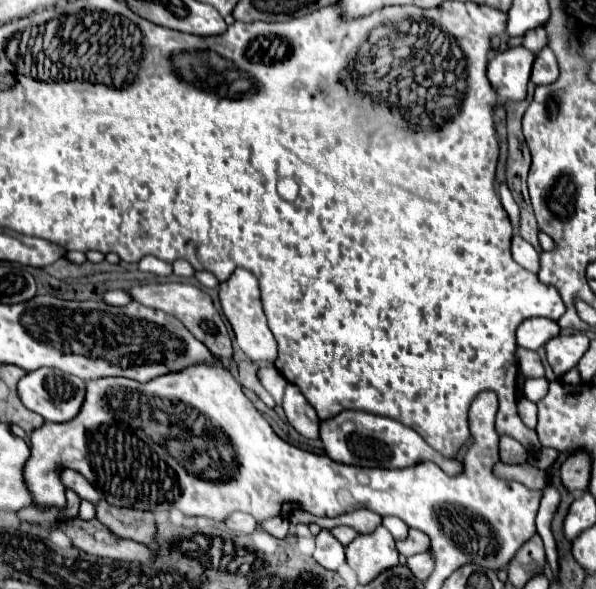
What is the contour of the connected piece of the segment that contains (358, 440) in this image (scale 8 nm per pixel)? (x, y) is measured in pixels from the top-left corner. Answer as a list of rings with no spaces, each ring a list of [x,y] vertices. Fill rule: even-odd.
[[[343,410],[329,420],[321,420],[319,438],[325,452],[341,464],[371,466],[371,468],[409,468],[427,460],[439,464],[449,476],[457,476],[463,470],[463,460],[447,460],[437,450],[433,450],[415,430],[391,420],[387,416],[377,416],[361,410]]]

